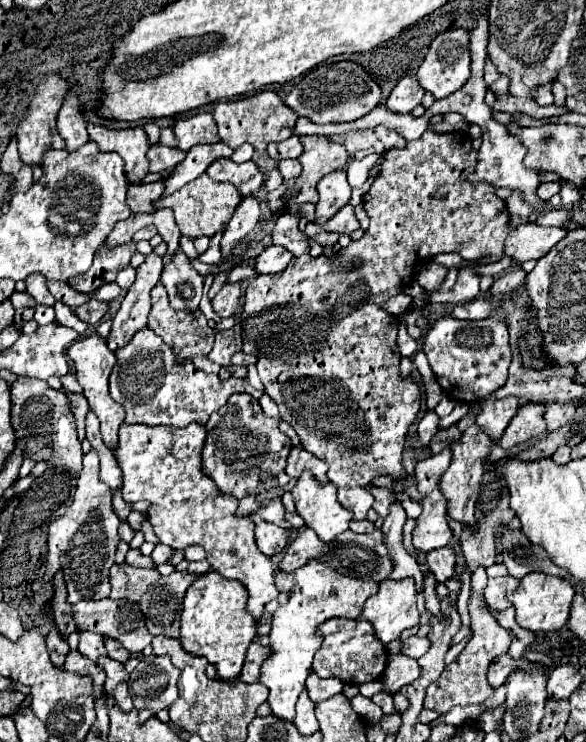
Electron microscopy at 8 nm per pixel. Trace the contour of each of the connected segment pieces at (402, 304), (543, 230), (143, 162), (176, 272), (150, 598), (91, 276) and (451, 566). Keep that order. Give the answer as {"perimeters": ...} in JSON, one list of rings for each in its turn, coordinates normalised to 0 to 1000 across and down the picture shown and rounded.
{"perimeters":[[[[681,395],[681,398],[667,400],[667,403],[660,403],[660,406],[654,408],[654,416],[660,416],[664,422],[671,422],[674,427],[681,427],[681,425],[684,425],[698,411],[701,411],[701,406],[705,406],[705,400],[701,400],[701,398]]],[[[896,301],[872,311],[862,322],[862,344],[875,349],[875,354],[889,357],[903,349],[920,349],[944,336],[964,317],[964,306],[923,306],[916,301]]],[[[152,168],[148,171],[155,190],[166,193],[169,204],[196,204],[210,212],[213,217],[213,236],[220,249],[241,249],[247,236],[254,233],[254,190],[251,182],[241,171],[230,174],[213,174],[213,177],[196,177],[169,168]]],[[[302,336],[292,352],[278,360],[275,384],[288,395],[295,416],[336,416],[346,398],[346,373],[333,365],[323,346]]],[[[295,770],[288,778],[275,778],[247,805],[241,805],[237,818],[247,829],[247,840],[258,856],[305,858],[305,834],[312,821],[312,805],[319,791],[336,780],[336,772]]],[[[217,325],[210,330],[196,330],[196,333],[183,333],[176,327],[162,338],[162,357],[155,357],[155,363],[148,368],[121,373],[118,384],[135,395],[162,392],[172,384],[196,379],[200,368],[220,357],[220,349],[227,341],[230,341],[227,325]]],[[[756,737],[742,740],[742,745],[729,745],[729,764],[749,786],[759,786],[776,775],[776,743],[770,737]]]]}

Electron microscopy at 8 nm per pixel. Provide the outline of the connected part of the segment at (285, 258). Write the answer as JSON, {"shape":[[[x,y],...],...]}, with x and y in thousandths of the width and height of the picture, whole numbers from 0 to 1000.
{"shape":[[[462,330],[456,333],[435,352],[435,363],[439,368],[483,368],[483,363],[490,363],[493,352],[500,349],[500,344],[486,336],[486,333],[473,333]]]}

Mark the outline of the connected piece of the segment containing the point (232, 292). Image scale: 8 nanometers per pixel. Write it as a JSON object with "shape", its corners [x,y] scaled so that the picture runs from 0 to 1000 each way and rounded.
{"shape":[[[408,381],[398,384],[381,384],[381,389],[367,398],[367,403],[360,406],[367,422],[384,430],[384,427],[398,427],[408,416],[408,403],[411,403],[411,387]]]}

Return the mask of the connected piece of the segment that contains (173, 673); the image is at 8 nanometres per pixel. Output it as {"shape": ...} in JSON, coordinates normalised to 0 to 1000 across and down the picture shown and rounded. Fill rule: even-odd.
{"shape":[[[258,883],[237,891],[230,904],[220,910],[220,939],[227,942],[227,950],[237,958],[237,974],[247,974],[254,966],[268,964],[275,956],[285,956],[302,942],[302,912],[305,902],[292,896],[288,885]]]}

